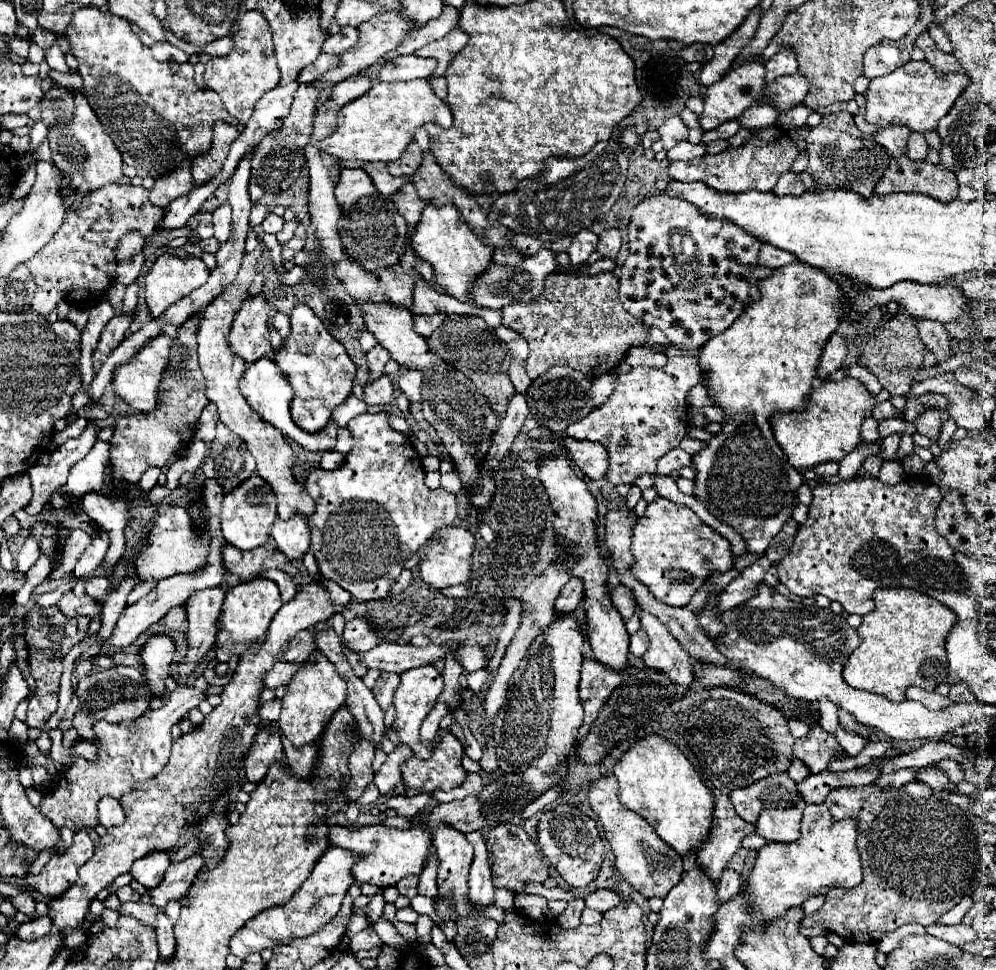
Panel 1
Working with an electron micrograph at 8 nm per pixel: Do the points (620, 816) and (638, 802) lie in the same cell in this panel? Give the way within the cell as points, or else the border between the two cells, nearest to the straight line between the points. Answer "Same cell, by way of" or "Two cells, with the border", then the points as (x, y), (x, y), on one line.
Two cells, with the border (611, 772), (618, 779), (620, 787), (618, 789), (618, 799), (630, 811), (634, 811), (639, 816), (644, 817), (654, 827), (655, 832), (670, 847)

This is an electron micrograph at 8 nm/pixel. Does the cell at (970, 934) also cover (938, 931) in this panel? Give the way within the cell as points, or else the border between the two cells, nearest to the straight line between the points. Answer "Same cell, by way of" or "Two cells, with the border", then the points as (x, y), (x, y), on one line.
Same cell, by way of (954, 934)

